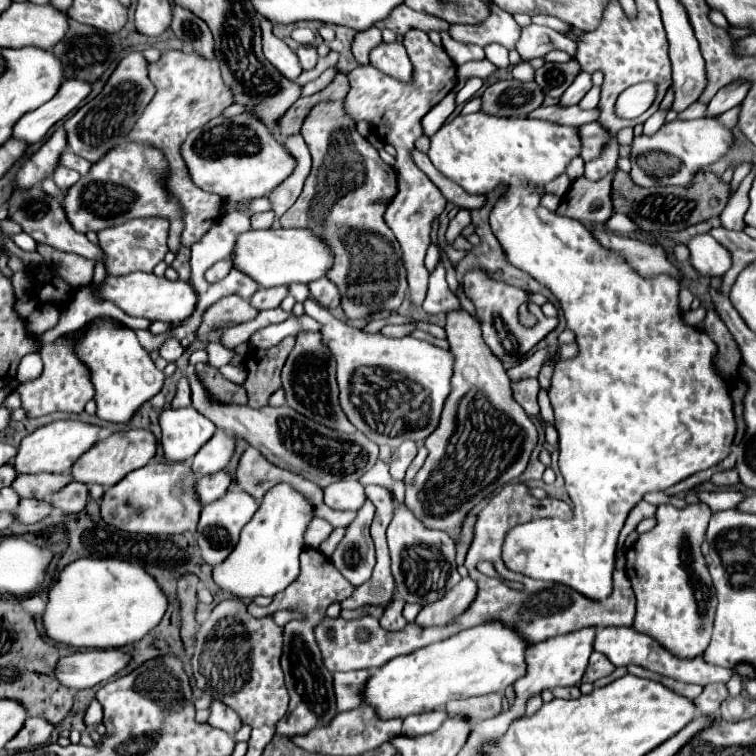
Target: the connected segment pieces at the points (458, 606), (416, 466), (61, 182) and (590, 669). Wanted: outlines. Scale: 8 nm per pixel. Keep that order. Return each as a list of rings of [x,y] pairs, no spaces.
[[[463,577],[451,591],[447,591],[441,599],[435,603],[425,605],[419,615],[417,623],[419,625],[447,625],[453,617],[463,613],[467,605],[471,605],[473,597],[477,595],[477,585],[473,579]]]
[[[421,447],[421,449],[419,449],[419,453],[417,453],[417,457],[413,459],[413,463],[411,463],[411,465],[409,465],[409,469],[407,469],[405,483],[409,483],[409,481],[415,477],[415,473],[417,473],[417,471],[423,467],[425,459],[427,459],[427,449],[425,449],[425,447]]]
[[[57,167],[55,169],[55,175],[53,175],[53,181],[57,183],[57,187],[59,189],[69,189],[71,185],[75,185],[77,181],[79,181],[79,173],[77,171],[71,171],[71,169],[67,169],[67,167]]]
[[[595,651],[595,653],[591,655],[591,659],[589,659],[589,665],[587,665],[587,671],[585,671],[585,675],[583,675],[583,681],[595,683],[597,679],[611,675],[613,671],[615,671],[613,663],[609,663],[603,653],[597,653],[597,651]]]

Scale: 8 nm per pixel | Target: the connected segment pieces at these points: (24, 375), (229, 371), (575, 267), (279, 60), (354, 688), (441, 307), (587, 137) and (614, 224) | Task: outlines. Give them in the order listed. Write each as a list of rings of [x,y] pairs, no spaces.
[[[29,355],[21,361],[19,371],[17,371],[17,379],[19,383],[27,383],[27,381],[35,381],[37,377],[41,377],[43,373],[43,363],[39,355]]]
[[[227,365],[227,367],[221,367],[219,369],[221,371],[221,375],[223,377],[227,377],[229,381],[233,381],[233,383],[243,383],[245,381],[245,377],[247,377],[247,373],[245,373],[245,367],[243,365]]]
[[[509,187],[507,195],[497,201],[495,209],[491,211],[491,227],[493,227],[493,235],[499,239],[509,263],[525,273],[529,273],[535,281],[539,281],[543,287],[547,287],[557,301],[561,303],[565,321],[567,321],[567,329],[571,329],[575,333],[577,339],[577,347],[579,353],[573,359],[565,359],[565,361],[557,361],[555,363],[555,373],[551,379],[551,387],[549,387],[549,401],[555,413],[555,427],[559,433],[559,469],[561,475],[565,479],[565,487],[569,497],[575,503],[573,509],[573,519],[571,521],[561,521],[561,519],[537,519],[537,521],[529,521],[525,525],[519,525],[515,529],[511,529],[505,537],[505,545],[503,545],[503,559],[505,565],[511,571],[523,573],[527,577],[533,579],[541,579],[541,581],[555,581],[555,583],[563,583],[569,585],[571,589],[577,589],[583,595],[589,595],[593,599],[605,599],[605,595],[611,593],[613,583],[611,583],[611,573],[613,573],[613,561],[615,561],[615,547],[617,547],[617,537],[619,531],[629,515],[629,511],[643,499],[645,493],[651,491],[665,491],[671,485],[699,473],[705,471],[709,467],[719,465],[731,451],[731,443],[733,437],[737,433],[737,423],[735,423],[735,415],[733,415],[733,399],[729,395],[729,387],[727,381],[721,377],[717,365],[715,365],[715,355],[717,355],[717,345],[713,343],[713,339],[697,329],[691,327],[683,321],[683,313],[679,309],[679,291],[681,291],[681,281],[677,281],[671,275],[655,275],[655,277],[641,277],[629,263],[625,257],[621,257],[619,253],[615,253],[613,249],[605,249],[595,237],[593,233],[579,221],[573,221],[569,217],[561,217],[557,213],[547,211],[545,207],[539,205],[539,193],[535,187]]]
[[[263,19],[261,21],[261,33],[263,33],[263,53],[267,61],[283,75],[289,79],[299,77],[299,61],[297,55],[279,39],[273,35],[271,25]]]
[[[369,671],[335,673],[335,695],[339,711],[361,707],[361,685],[365,685],[365,677],[369,677]]]
[[[439,263],[435,273],[431,273],[431,277],[429,277],[429,291],[423,301],[423,309],[427,313],[447,313],[447,309],[457,309],[457,307],[461,307],[459,299],[449,289],[449,285],[445,281],[445,269]]]
[[[599,121],[581,125],[579,133],[581,133],[581,143],[583,143],[583,149],[581,149],[583,161],[597,159],[601,155],[601,151],[607,147],[607,143],[611,141],[609,131],[605,127],[601,127]]]
[[[615,213],[607,223],[605,223],[605,227],[609,229],[609,231],[613,231],[613,233],[623,233],[623,235],[627,235],[627,233],[633,233],[635,229],[637,229],[637,225],[627,217],[627,215],[621,215],[621,213]]]

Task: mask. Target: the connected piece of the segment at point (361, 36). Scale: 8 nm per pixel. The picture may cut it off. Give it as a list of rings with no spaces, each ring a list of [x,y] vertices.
[[[377,27],[359,31],[355,35],[355,41],[353,41],[353,47],[351,47],[351,53],[353,53],[355,61],[359,65],[367,65],[369,63],[369,49],[375,47],[377,43],[381,43],[381,31]]]

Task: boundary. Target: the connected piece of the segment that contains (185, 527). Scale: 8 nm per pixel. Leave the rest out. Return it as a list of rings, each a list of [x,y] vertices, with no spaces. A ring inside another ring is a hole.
[[[147,463],[109,487],[101,499],[101,517],[117,529],[145,535],[173,535],[195,531],[201,505],[191,493],[195,477],[189,463]]]

